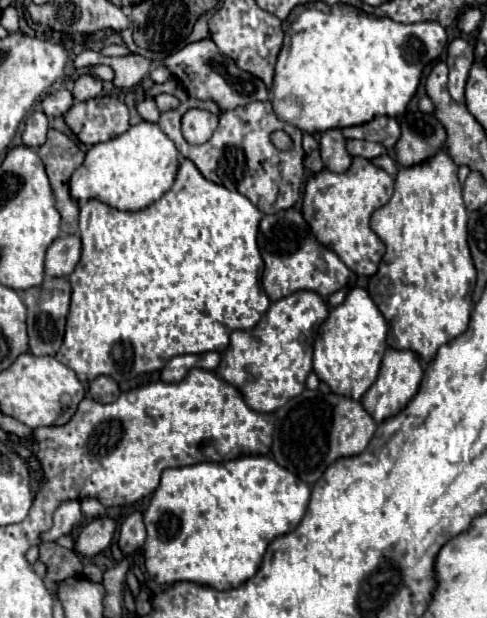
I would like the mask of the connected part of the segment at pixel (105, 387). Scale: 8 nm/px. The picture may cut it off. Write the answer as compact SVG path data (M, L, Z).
M98 376L90 384L90 396L94 400L102 402L102 404L108 404L108 402L114 402L120 396L120 388L110 376Z

